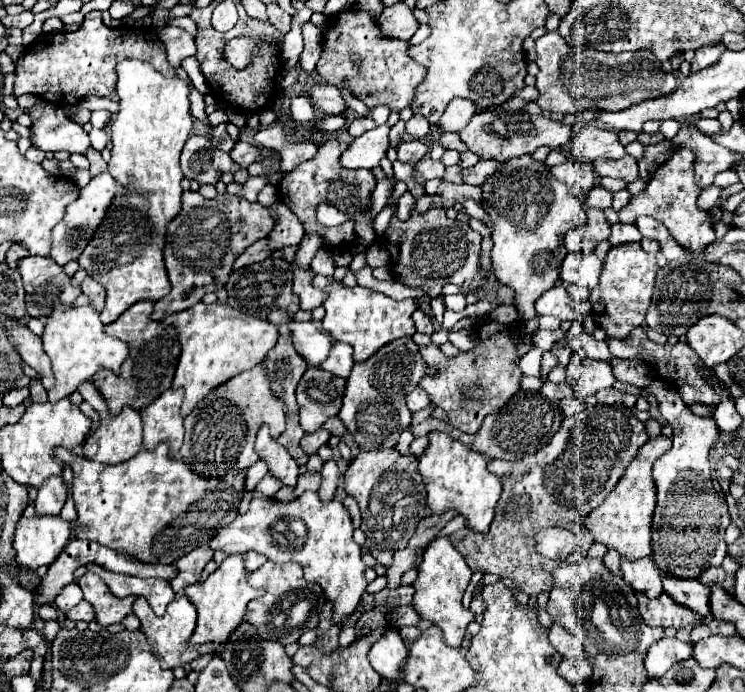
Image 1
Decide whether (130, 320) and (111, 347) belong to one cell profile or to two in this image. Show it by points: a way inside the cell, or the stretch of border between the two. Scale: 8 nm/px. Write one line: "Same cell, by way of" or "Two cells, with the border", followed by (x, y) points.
Two cells, with the border (92, 379), (99, 372), (120, 374), (121, 367), (129, 356), (128, 343), (110, 336), (104, 330), (105, 325)

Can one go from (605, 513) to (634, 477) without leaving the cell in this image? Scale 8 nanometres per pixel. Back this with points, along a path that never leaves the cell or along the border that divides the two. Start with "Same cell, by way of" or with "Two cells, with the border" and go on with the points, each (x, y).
Same cell, by way of (623, 495)

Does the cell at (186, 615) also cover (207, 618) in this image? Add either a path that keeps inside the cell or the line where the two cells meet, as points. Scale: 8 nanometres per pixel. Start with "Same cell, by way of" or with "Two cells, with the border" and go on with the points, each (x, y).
Two cells, with the border (186, 595), (190, 598), (192, 604), (196, 606), (198, 613), (197, 624), (190, 638), (190, 644), (200, 645), (211, 642), (214, 644), (212, 654)

